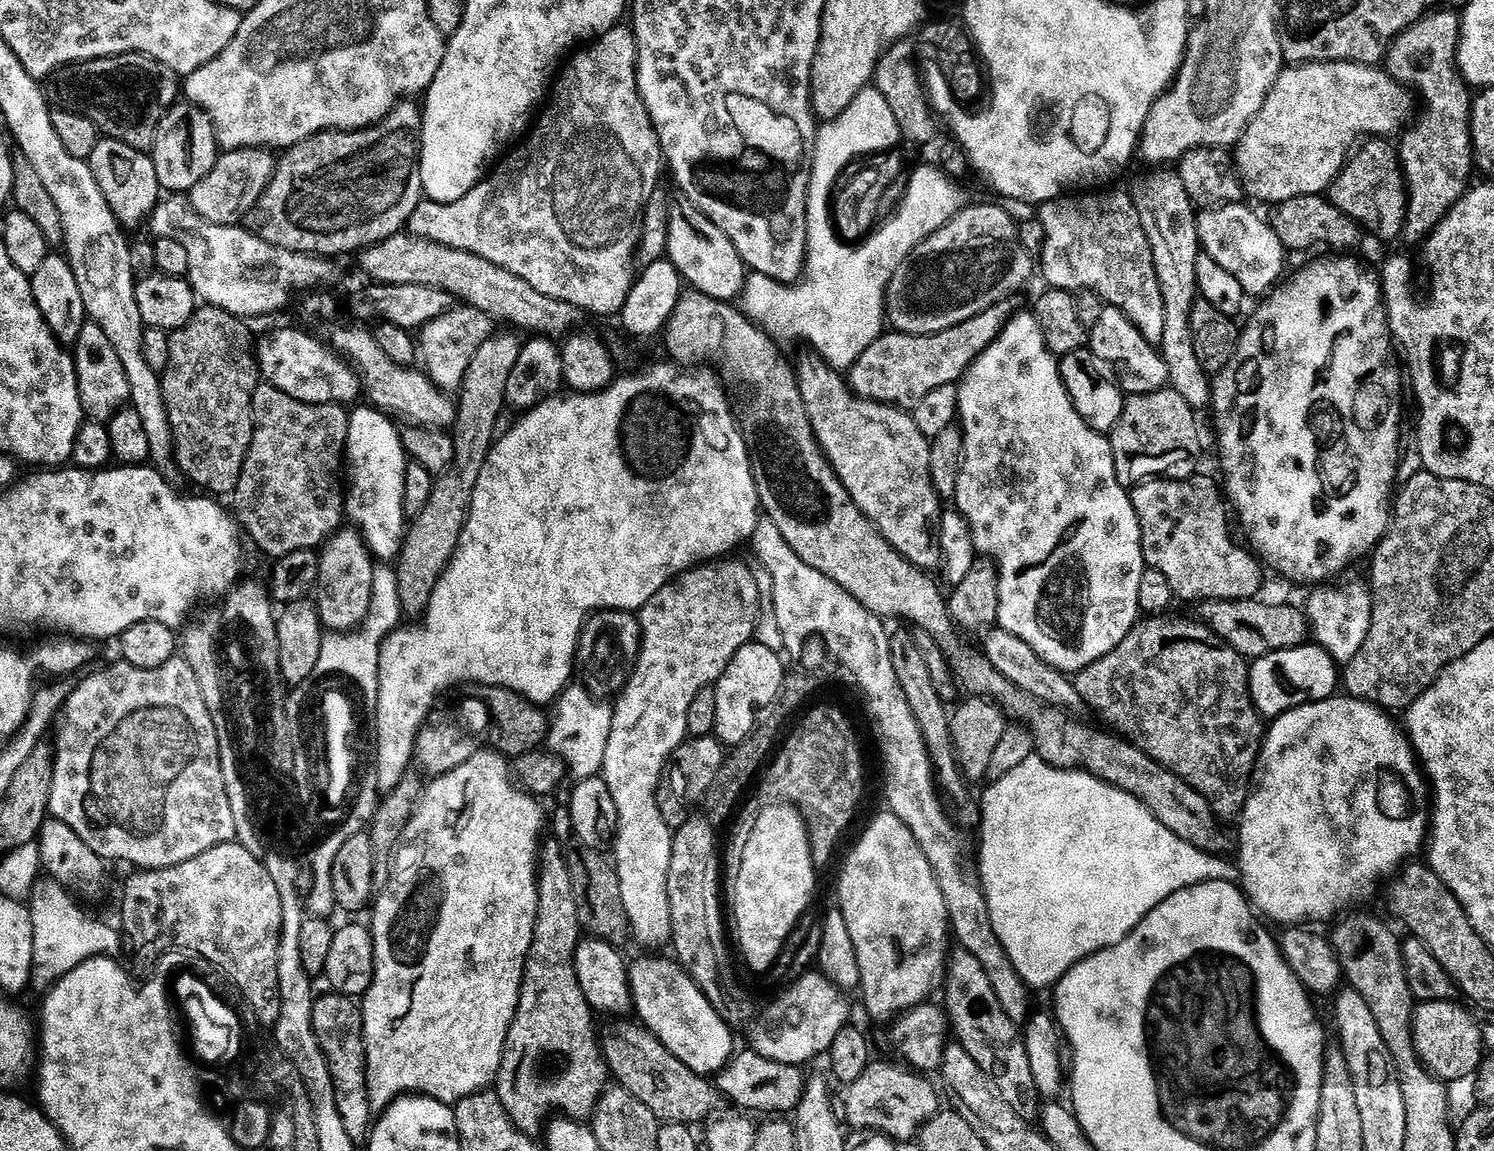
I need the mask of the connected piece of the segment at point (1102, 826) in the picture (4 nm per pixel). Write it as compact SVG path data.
M1035 754L1026 758L1020 766L1014 768L1000 781L989 783L986 787L988 789L984 792L984 804L982 800L982 817L978 831L980 831L980 858L988 866L982 867L980 872L978 871L978 876L982 881L984 897L988 899L988 913L992 919L994 934L998 934L998 942L1002 942L1010 962L1018 970L1018 974L1029 989L1048 987L1051 989L1059 984L1064 975L1081 960L1086 960L1089 956L1104 951L1105 948L1113 948L1114 945L1128 939L1156 907L1164 904L1174 894L1199 884L1206 884L1211 880L1233 879L1234 868L1224 861L1227 859L1203 852L1193 844L1178 838L1178 834L1166 830L1166 826L1158 822L1156 815L1141 800L1126 794L1126 790L1120 788L1120 912L1112 912L1112 790L1114 787L1088 772L1071 772L1050 766L1042 757Z

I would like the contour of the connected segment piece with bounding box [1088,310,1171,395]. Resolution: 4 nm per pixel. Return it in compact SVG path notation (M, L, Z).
M1115 310L1106 311L1101 313L1099 322L1089 329L1088 348L1091 355L1099 363L1106 362L1118 366L1119 378L1116 380L1127 395L1163 391L1171 379L1163 355L1152 344L1146 342L1144 335L1128 316Z

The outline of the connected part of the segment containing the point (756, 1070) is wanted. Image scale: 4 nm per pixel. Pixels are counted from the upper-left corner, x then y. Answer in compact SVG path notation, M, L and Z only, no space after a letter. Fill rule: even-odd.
M749 1050L749 1052L737 1051L731 1063L715 1077L714 1083L720 1090L721 1096L725 1101L737 1104L745 1113L752 1112L776 1112L772 1114L784 1114L780 1112L795 1113L804 1098L806 1075L805 1069L795 1064L783 1064L782 1062L774 1062L770 1058L766 1058L761 1052Z

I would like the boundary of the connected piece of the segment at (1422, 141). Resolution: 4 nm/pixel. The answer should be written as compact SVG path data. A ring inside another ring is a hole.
M1442 10L1431 13L1414 23L1402 35L1393 37L1384 59L1384 68L1389 77L1408 88L1420 92L1426 102L1426 118L1410 134L1405 133L1398 144L1401 168L1404 170L1405 183L1408 185L1408 214L1401 241L1410 246L1425 243L1440 225L1451 209L1467 195L1472 182L1472 170L1476 161L1475 148L1472 145L1470 122L1474 107L1472 90L1465 83L1456 66L1457 50L1460 46L1460 26L1462 20L1454 10ZM1428 65L1431 70L1417 70L1416 66Z

